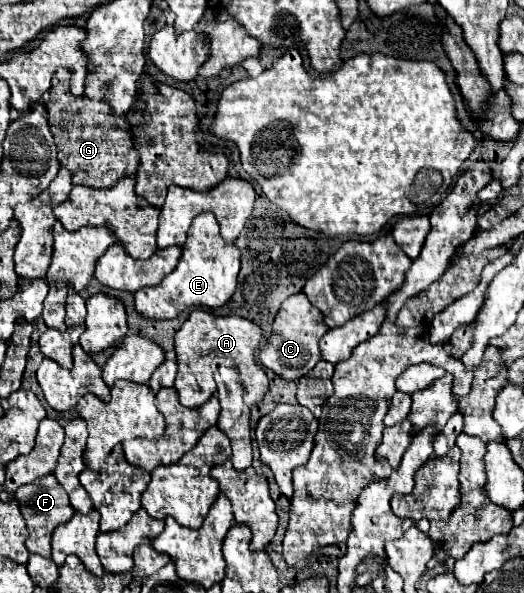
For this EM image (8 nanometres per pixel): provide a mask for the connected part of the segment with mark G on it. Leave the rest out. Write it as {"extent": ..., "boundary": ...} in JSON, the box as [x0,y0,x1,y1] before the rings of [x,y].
{"extent":[46,68,138,188],"boundary":[[[58,68],[46,100],[48,122],[58,144],[58,160],[72,172],[72,182],[90,188],[110,188],[124,176],[136,176],[138,150],[134,148],[134,132],[126,116],[106,112],[106,102],[74,96],[70,92],[70,70]]]}

